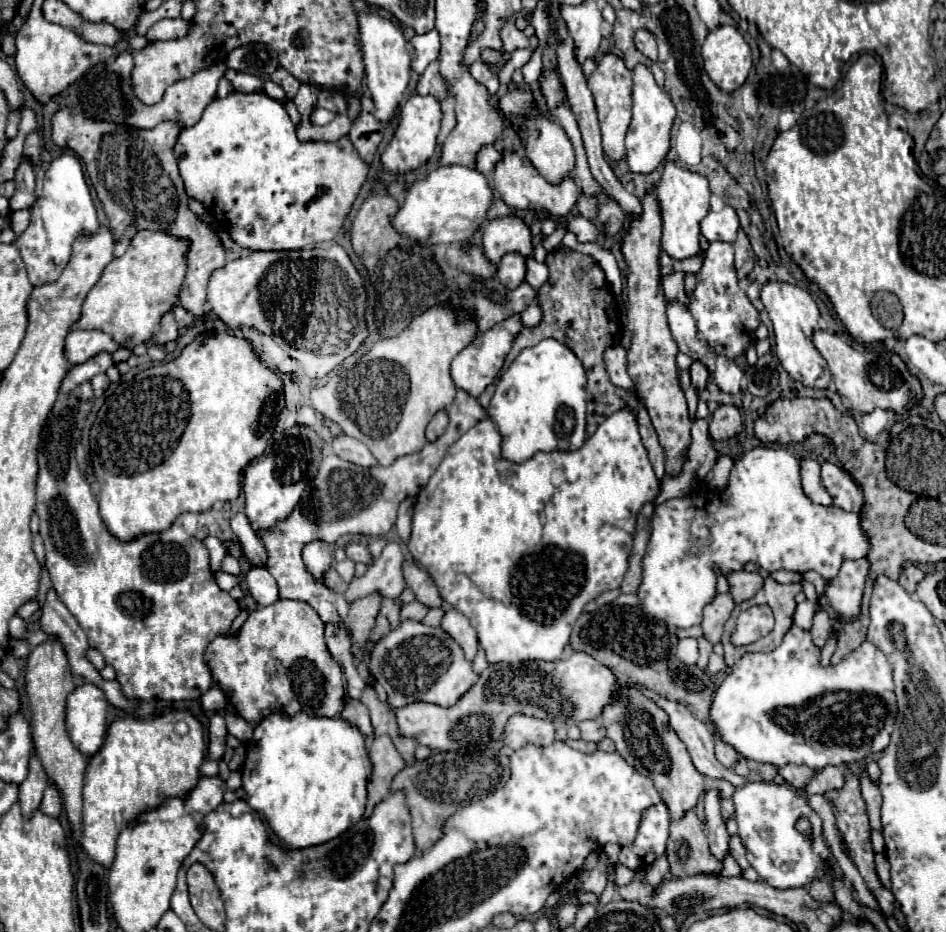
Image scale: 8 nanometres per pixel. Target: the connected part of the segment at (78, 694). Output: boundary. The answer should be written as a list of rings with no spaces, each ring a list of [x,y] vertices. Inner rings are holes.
[[[84,683],[68,695],[66,729],[72,743],[88,755],[94,755],[106,737],[108,701],[98,685]]]

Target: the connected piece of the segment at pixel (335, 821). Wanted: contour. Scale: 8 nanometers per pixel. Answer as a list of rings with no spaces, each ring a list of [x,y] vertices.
[[[304,711],[296,713],[294,717],[272,713],[254,729],[246,763],[242,767],[242,789],[246,791],[246,803],[262,819],[268,819],[268,827],[280,845],[286,849],[304,849],[338,837],[362,817],[368,777],[370,761],[358,727],[348,725],[340,717],[310,717]]]

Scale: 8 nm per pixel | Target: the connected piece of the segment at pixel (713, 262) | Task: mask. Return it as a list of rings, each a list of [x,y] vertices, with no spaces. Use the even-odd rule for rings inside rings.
[[[710,243],[704,265],[696,273],[696,289],[690,299],[690,313],[698,325],[698,337],[704,339],[718,355],[736,357],[744,353],[746,345],[754,341],[754,329],[758,327],[758,311],[748,301],[746,293],[738,287],[734,271],[734,249],[730,243]]]

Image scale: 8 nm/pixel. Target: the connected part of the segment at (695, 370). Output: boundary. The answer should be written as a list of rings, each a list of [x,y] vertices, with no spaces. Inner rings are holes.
[[[692,361],[690,365],[690,377],[692,377],[692,385],[702,391],[706,389],[706,381],[708,381],[708,369],[702,361]]]

